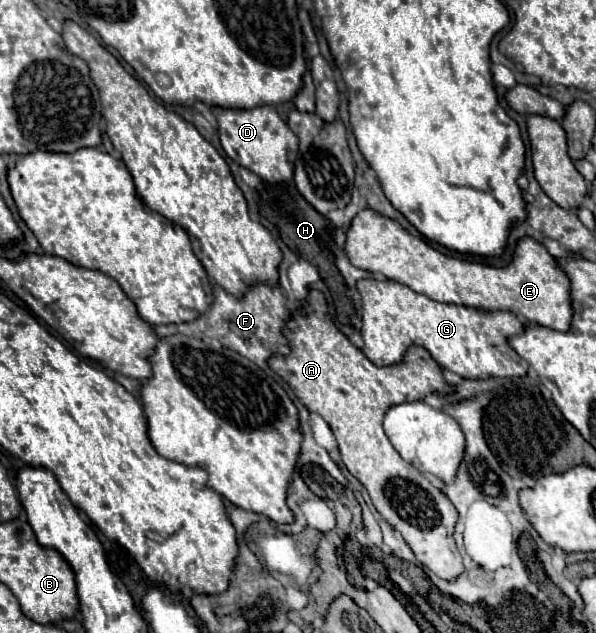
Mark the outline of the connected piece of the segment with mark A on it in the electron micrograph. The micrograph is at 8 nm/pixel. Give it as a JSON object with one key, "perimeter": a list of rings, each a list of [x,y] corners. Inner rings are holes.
{"perimeter":[[[310,291],[308,307],[296,311],[292,323],[288,323],[292,353],[288,357],[272,357],[270,367],[292,385],[294,393],[312,413],[328,423],[340,445],[344,465],[366,487],[376,511],[386,523],[400,531],[416,559],[440,579],[454,581],[464,573],[462,557],[454,543],[456,507],[438,487],[398,455],[382,431],[382,419],[390,407],[422,401],[430,393],[452,395],[454,387],[446,383],[442,367],[432,355],[418,345],[408,349],[402,363],[376,367],[326,315],[328,301],[324,293]]]}

